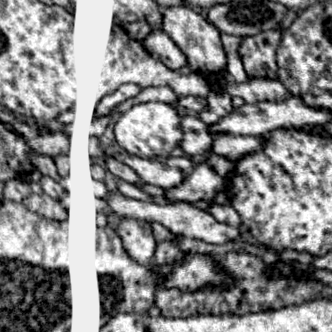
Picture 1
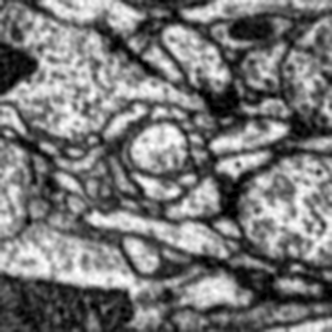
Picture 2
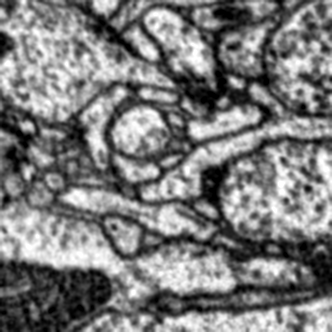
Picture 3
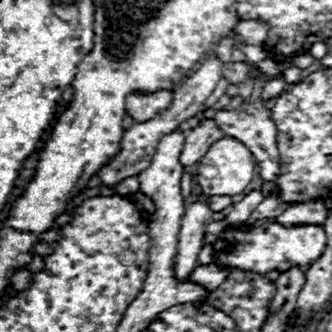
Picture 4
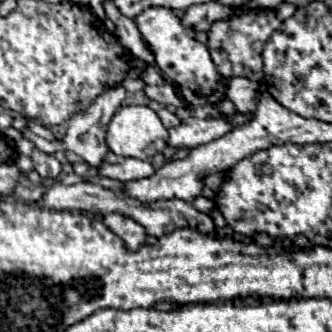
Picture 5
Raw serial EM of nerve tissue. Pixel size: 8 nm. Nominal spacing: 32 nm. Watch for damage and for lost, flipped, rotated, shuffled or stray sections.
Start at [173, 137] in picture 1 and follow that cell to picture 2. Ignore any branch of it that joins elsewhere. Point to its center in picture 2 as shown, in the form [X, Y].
[159, 140]

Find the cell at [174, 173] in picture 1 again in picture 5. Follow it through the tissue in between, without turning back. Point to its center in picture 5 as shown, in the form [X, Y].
[125, 170]

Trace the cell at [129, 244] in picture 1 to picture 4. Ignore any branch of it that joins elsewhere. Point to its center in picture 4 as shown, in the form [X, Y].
[141, 107]

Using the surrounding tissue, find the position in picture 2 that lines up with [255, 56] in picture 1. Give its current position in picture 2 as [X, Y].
[259, 71]

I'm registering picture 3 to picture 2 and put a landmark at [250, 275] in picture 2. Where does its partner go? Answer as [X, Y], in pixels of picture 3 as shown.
[230, 258]

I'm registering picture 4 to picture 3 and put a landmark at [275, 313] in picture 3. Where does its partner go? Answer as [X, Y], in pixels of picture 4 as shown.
[0, 190]

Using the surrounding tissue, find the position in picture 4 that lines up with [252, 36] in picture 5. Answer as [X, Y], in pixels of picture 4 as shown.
[248, 315]

